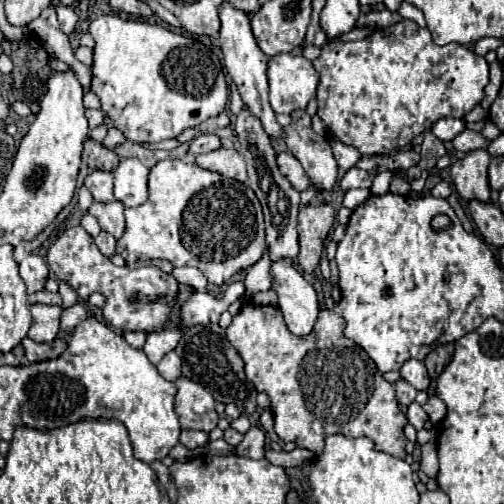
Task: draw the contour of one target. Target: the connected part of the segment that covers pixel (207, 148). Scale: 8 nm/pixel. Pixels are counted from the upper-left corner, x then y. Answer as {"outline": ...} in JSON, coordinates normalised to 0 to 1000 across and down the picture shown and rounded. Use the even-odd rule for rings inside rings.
{"outline":[[[397,266],[377,282],[373,306],[393,310],[393,306],[421,302],[421,298],[433,298],[433,294],[437,294],[437,274],[429,266]]]}

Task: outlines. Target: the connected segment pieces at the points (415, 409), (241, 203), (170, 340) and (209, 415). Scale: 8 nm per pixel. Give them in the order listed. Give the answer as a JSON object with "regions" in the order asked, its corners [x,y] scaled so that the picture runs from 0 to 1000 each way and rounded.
{"regions":[[[[817,798],[817,802],[806,810],[806,829],[810,829],[810,837],[813,837],[825,853],[837,853],[841,837],[849,833],[845,817],[833,810],[833,802],[829,802],[829,798]]],[[[321,317],[294,349],[294,397],[266,413],[246,413],[250,456],[230,480],[230,500],[250,516],[250,524],[290,520],[290,516],[333,516],[349,532],[385,528],[393,532],[417,563],[440,567],[476,536],[508,524],[524,504],[524,433],[520,409],[500,373],[484,361],[456,357],[429,341],[401,337],[377,317]]],[[[331,649],[325,659],[300,659],[282,692],[298,718],[312,724],[319,708],[349,690],[359,667],[361,659],[347,649]]],[[[369,746],[349,754],[349,821],[357,829],[357,845],[373,853],[405,853],[417,857],[433,841],[433,821],[425,813],[425,790],[409,778],[405,766],[381,758]]]]}

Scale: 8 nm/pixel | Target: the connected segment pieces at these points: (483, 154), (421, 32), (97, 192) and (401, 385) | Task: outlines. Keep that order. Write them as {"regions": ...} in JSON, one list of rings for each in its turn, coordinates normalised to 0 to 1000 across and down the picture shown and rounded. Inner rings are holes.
{"regions":[[[[964,294],[929,302],[917,317],[893,329],[897,361],[909,385],[921,397],[972,397],[972,369],[968,369],[968,325],[976,310]]],[[[798,40],[766,60],[750,60],[710,83],[651,83],[639,91],[639,107],[635,115],[627,115],[623,123],[623,139],[635,151],[631,163],[631,230],[639,234],[639,242],[651,250],[655,266],[663,274],[671,274],[675,282],[706,294],[714,306],[774,306],[798,290],[806,290],[817,274],[825,274],[829,266],[837,266],[841,258],[853,258],[857,246],[881,230],[901,230],[901,234],[921,234],[940,210],[948,210],[960,194],[960,171],[968,167],[968,123],[960,119],[960,111],[948,111],[940,99],[917,91],[917,87],[885,87],[885,91],[865,91],[857,83],[857,71],[849,63],[849,56],[833,56],[825,44],[817,40]]],[[[179,341],[167,357],[167,369],[179,377],[179,385],[187,389],[187,397],[194,401],[222,401],[226,397],[226,365],[222,365],[222,341]]],[[[790,754],[790,758],[782,758],[782,770],[786,770],[786,790],[790,790],[790,798],[806,810],[817,794],[821,794],[821,786],[825,786],[825,770],[821,766],[813,766],[806,754]]]]}

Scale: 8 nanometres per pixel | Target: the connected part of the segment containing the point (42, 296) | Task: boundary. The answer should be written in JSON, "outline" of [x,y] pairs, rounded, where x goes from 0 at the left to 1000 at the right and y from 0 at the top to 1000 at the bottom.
{"outline":[[[79,575],[79,579],[67,579],[67,583],[60,583],[56,587],[56,599],[60,603],[111,603],[111,607],[119,607],[123,603],[123,587],[111,579],[111,583],[103,583],[103,579],[95,579],[95,575]]]}

